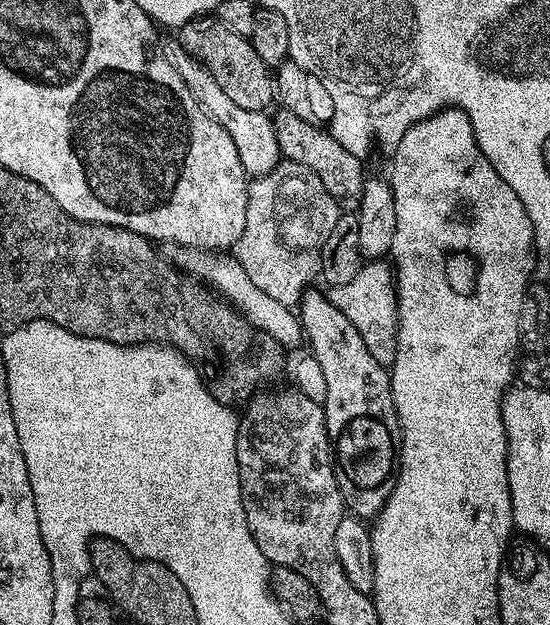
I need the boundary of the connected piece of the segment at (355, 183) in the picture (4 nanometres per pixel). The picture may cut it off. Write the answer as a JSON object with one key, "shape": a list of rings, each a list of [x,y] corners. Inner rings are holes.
{"shape":[[[280,108],[278,112],[277,115],[274,114],[273,120],[276,129],[276,140],[279,141],[282,156],[292,164],[303,164],[315,172],[319,179],[323,181],[323,185],[326,186],[327,191],[331,193],[339,203],[348,205],[348,203],[354,204],[358,202],[367,180],[367,173],[365,173],[363,169],[362,163],[364,162],[362,158],[344,149],[338,139],[333,136],[332,132],[323,128],[320,124],[303,121],[298,114],[289,108]]]}

